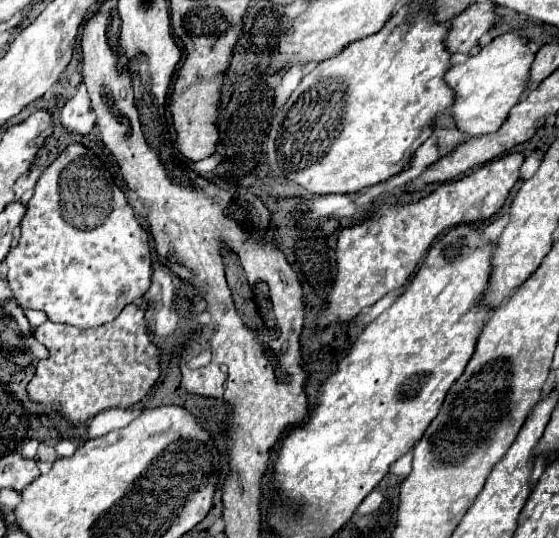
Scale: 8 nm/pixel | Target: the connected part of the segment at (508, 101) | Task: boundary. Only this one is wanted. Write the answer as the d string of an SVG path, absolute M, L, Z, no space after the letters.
M510 32L494 38L488 46L484 46L478 54L470 56L464 64L452 66L446 72L444 82L454 92L454 104L450 114L458 130L466 136L482 136L496 132L508 118L510 108L516 106L524 96L532 62L534 54L530 52L528 44L522 42L516 32Z

